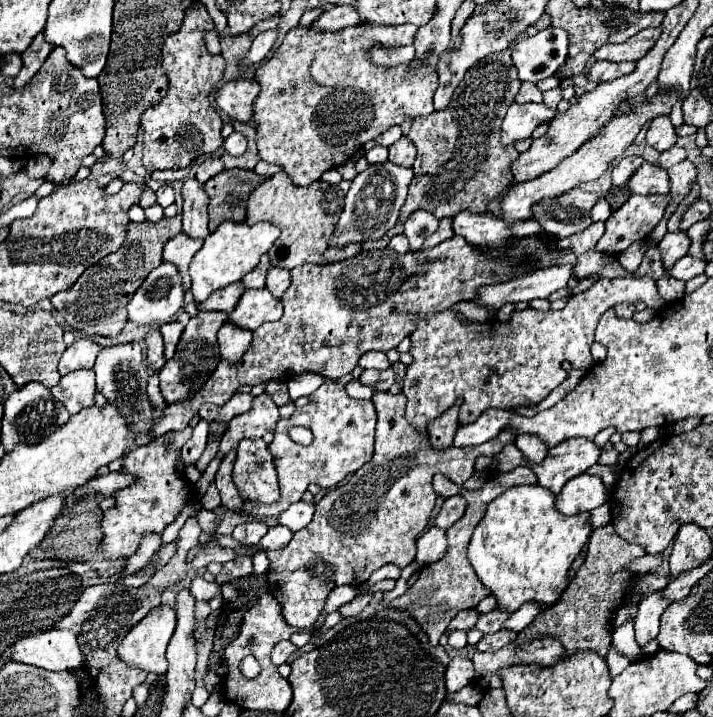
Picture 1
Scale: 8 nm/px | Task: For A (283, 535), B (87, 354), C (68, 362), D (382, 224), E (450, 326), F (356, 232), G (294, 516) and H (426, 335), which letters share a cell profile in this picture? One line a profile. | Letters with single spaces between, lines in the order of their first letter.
A
B C
D F
E H
G

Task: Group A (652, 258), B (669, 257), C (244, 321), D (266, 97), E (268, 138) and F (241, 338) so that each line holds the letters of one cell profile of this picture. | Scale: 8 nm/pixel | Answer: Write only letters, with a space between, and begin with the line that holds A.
A
B
C
D E
F

